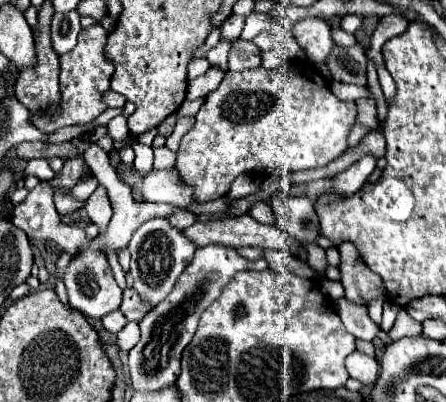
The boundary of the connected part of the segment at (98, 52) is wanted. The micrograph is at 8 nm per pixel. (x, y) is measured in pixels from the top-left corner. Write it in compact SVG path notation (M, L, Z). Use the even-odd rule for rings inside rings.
M96 22L94 26L80 30L78 44L72 52L60 56L60 68L62 68L62 72L60 72L60 92L62 92L60 112L52 118L32 114L32 122L38 126L38 130L50 134L50 132L70 126L70 124L88 124L106 110L106 106L102 104L102 94L106 90L110 90L110 78L114 74L112 64L104 58L106 34L108 32L102 28L102 24Z

